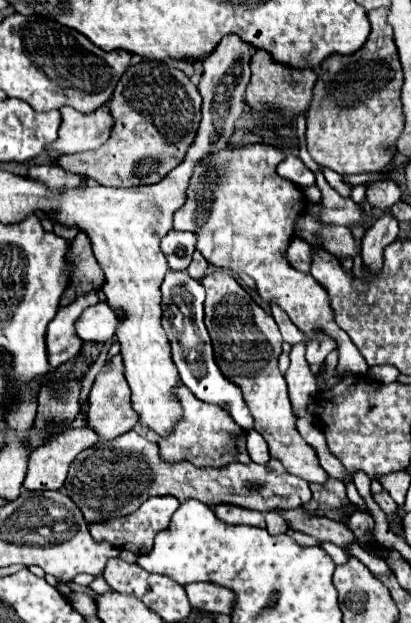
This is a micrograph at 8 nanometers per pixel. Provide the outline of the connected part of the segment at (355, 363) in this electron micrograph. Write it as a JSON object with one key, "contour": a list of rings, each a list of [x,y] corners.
{"contour":[[[260,143],[248,145],[248,147],[226,147],[224,151],[212,155],[212,159],[208,159],[204,163],[204,167],[198,165],[194,169],[194,175],[188,185],[188,199],[186,199],[184,207],[180,211],[176,211],[172,231],[192,231],[196,235],[196,249],[202,253],[202,257],[210,265],[216,265],[216,267],[232,271],[232,273],[248,273],[256,281],[260,297],[264,301],[276,299],[280,303],[280,307],[288,313],[292,323],[308,337],[314,335],[316,331],[330,335],[338,345],[340,377],[344,377],[344,375],[364,377],[368,373],[368,364],[346,331],[342,330],[334,321],[332,307],[328,303],[328,293],[324,291],[324,287],[312,275],[304,275],[304,273],[292,269],[288,265],[288,261],[284,259],[284,249],[292,241],[294,221],[298,215],[304,213],[304,207],[306,207],[306,199],[304,199],[302,191],[294,183],[290,183],[288,179],[282,179],[276,173],[276,165],[284,157],[286,157],[286,153],[280,151],[278,147],[260,145]]]}

